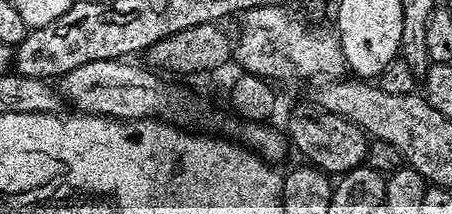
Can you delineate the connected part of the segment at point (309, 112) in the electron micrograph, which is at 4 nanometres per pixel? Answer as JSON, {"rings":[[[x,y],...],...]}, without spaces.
{"rings":[[[309,103],[302,104],[290,112],[286,120],[285,135],[289,143],[298,147],[302,156],[307,156],[309,163],[321,168],[327,174],[351,172],[354,168],[363,167],[366,159],[368,137],[362,129],[356,127],[351,120],[337,116],[331,112],[323,112]]]}

